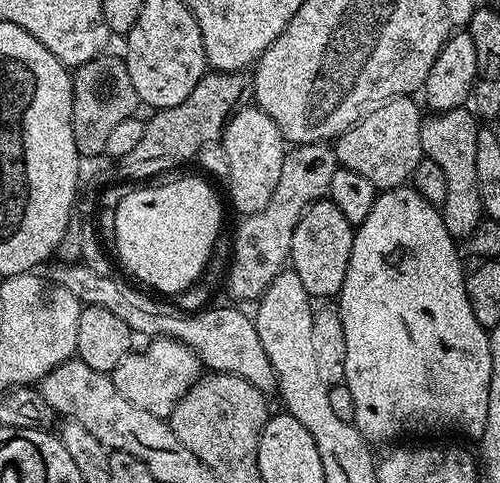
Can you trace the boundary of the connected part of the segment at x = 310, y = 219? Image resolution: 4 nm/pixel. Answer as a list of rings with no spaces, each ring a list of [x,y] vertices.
[[[328,197],[309,206],[299,225],[295,225],[289,263],[299,281],[303,281],[303,289],[307,289],[314,300],[340,296],[343,277],[347,277],[347,261],[351,257],[354,230],[354,224],[349,223],[343,213],[339,213],[339,207]]]

